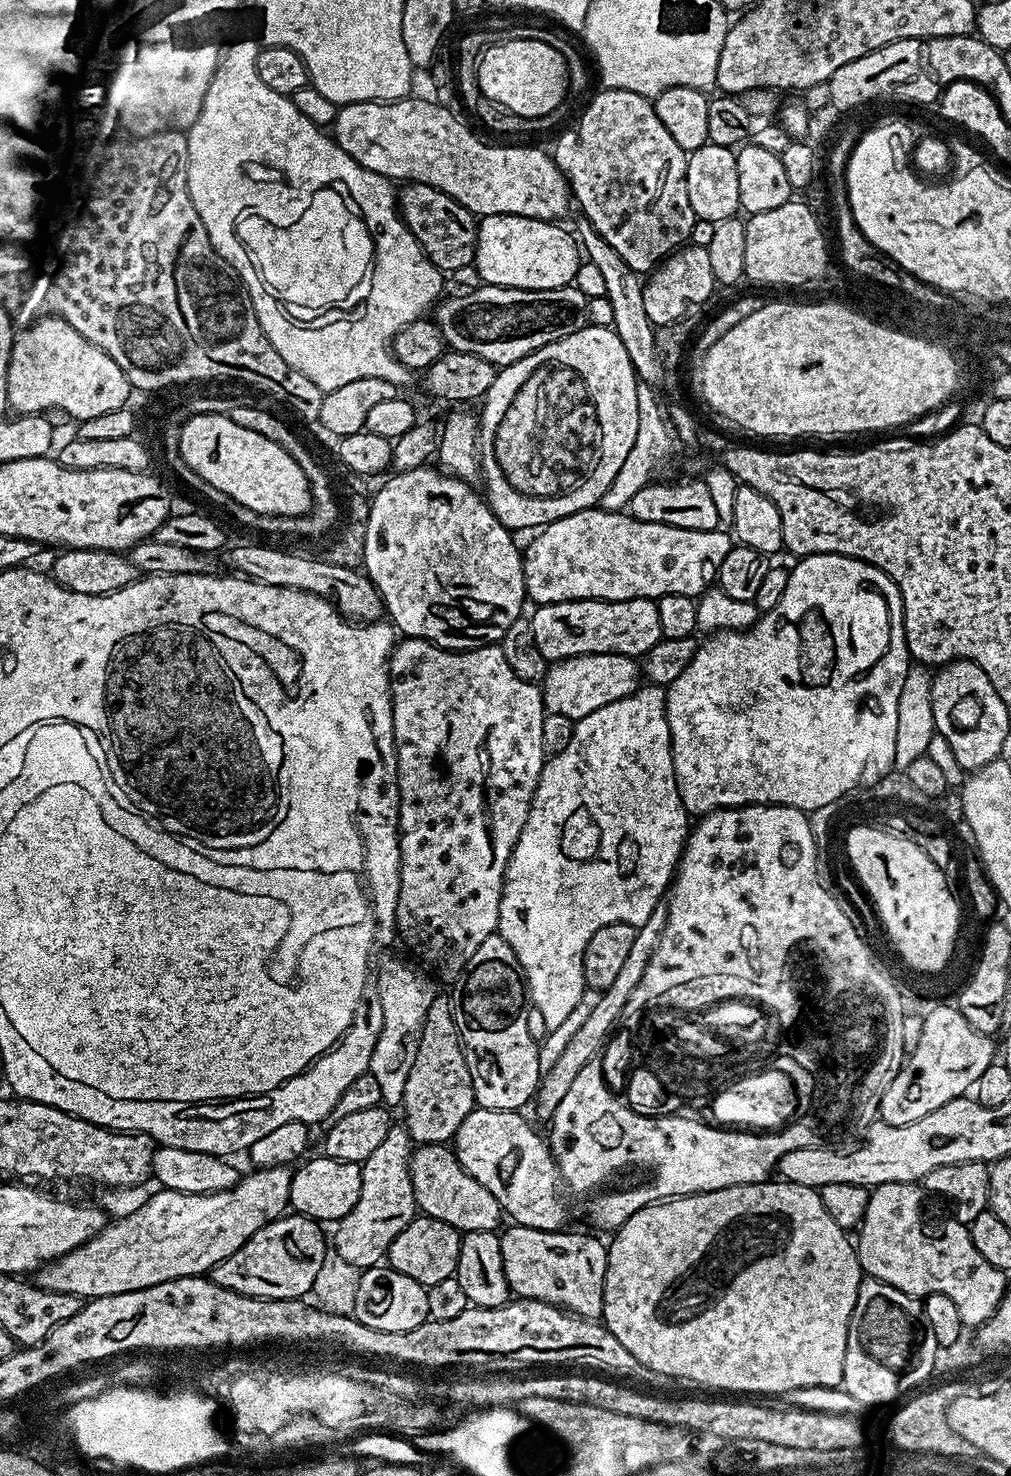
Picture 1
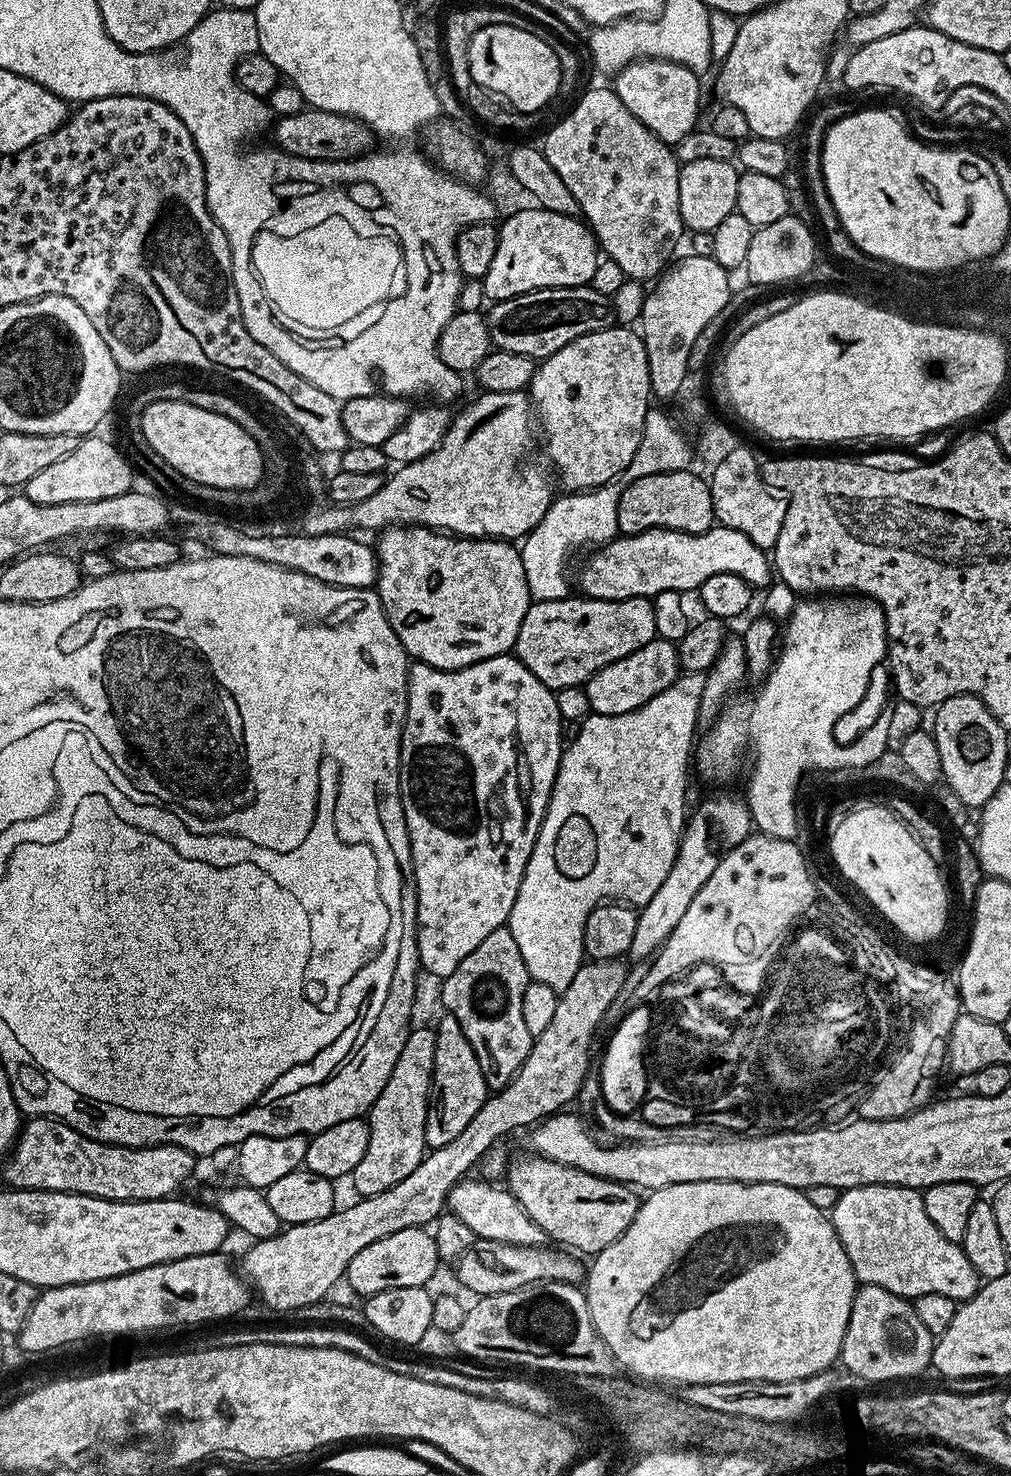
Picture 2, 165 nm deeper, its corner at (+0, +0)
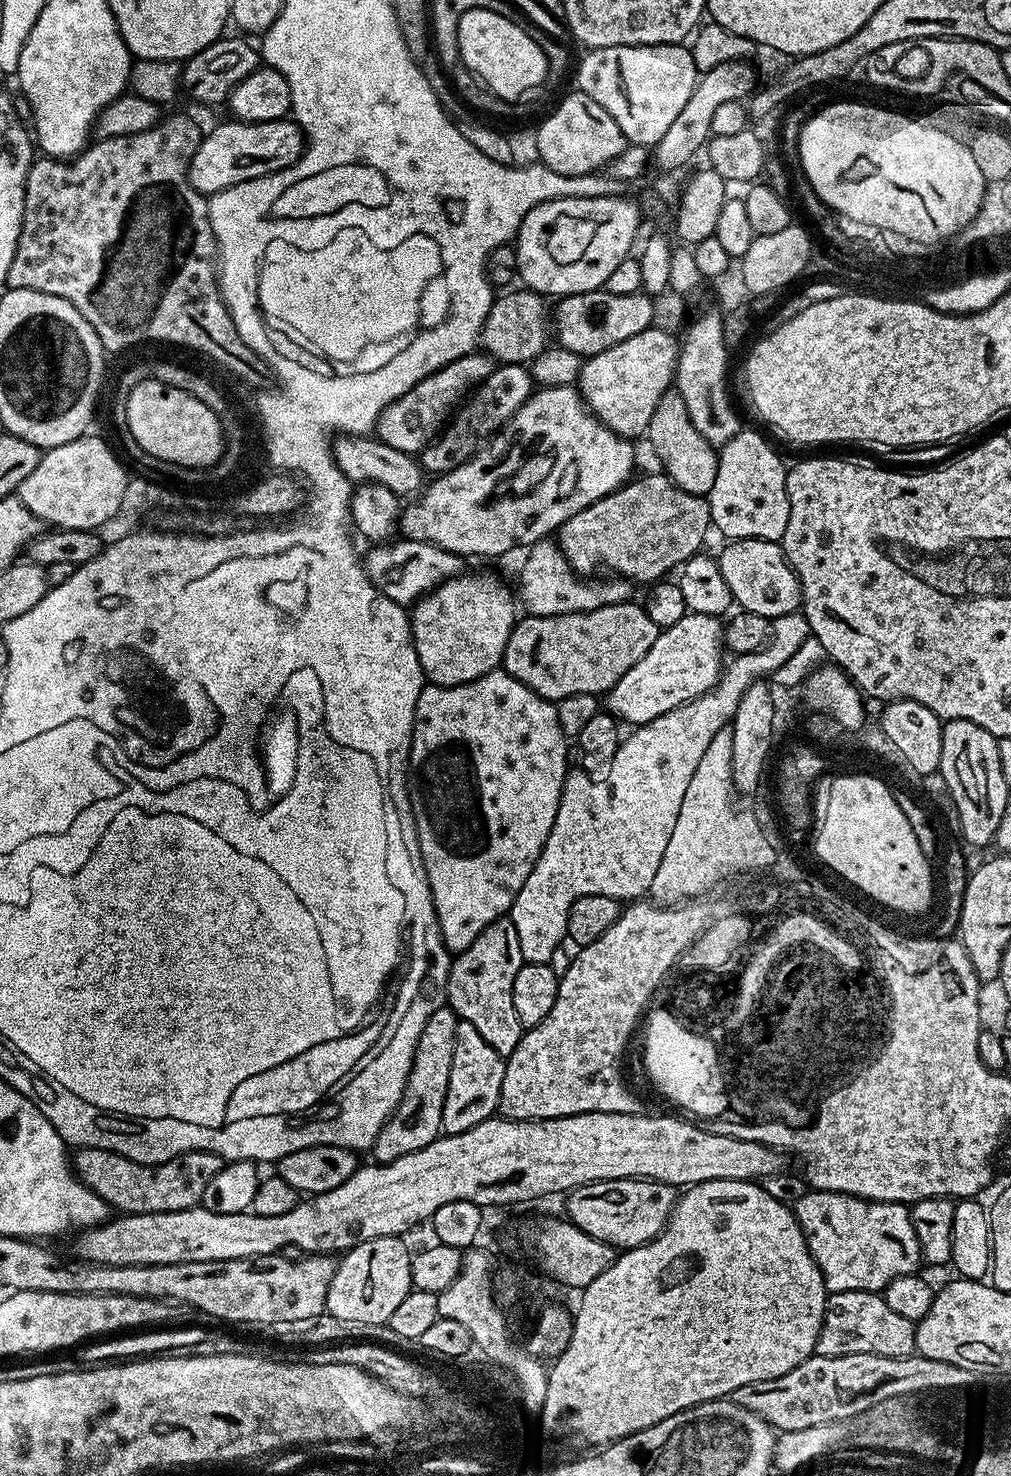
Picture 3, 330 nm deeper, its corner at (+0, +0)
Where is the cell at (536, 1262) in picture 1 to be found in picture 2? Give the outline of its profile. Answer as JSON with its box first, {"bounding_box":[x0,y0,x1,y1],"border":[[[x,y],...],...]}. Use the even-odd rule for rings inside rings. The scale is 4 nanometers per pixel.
{"bounding_box":[455,1238,586,1297],"border":[[[479,1238],[455,1261],[456,1276],[477,1297],[506,1294],[541,1280],[557,1280],[563,1284],[579,1285],[586,1276],[586,1264],[579,1255],[554,1246],[514,1246]]]}

